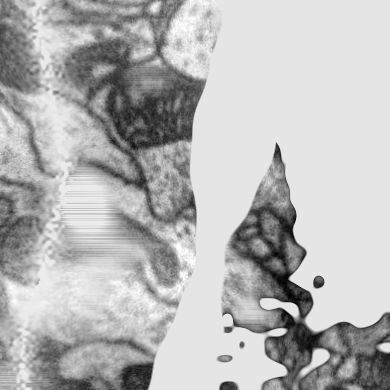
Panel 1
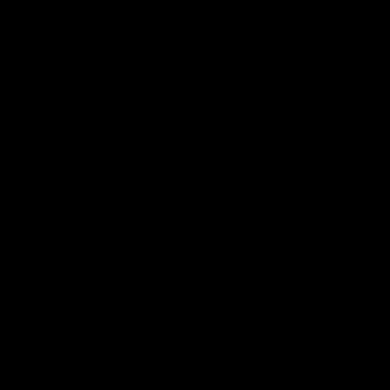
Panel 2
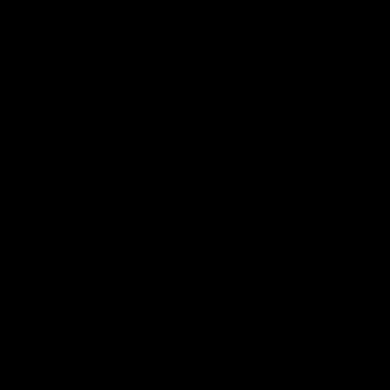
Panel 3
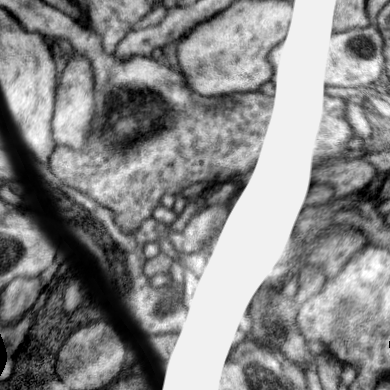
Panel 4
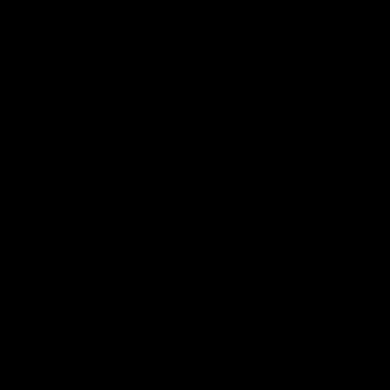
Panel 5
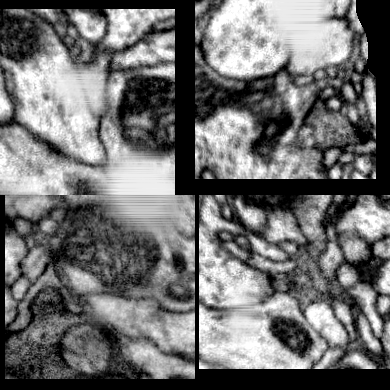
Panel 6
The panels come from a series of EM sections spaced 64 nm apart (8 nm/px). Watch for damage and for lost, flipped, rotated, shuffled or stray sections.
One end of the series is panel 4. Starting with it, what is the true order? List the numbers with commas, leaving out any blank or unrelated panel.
4, 6, 1

